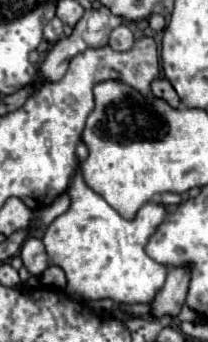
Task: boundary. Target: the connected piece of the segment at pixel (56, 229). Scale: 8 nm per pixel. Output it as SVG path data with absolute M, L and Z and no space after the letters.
M81 177L71 181L67 193L71 195L71 209L59 215L43 233L49 265L61 267L67 275L67 295L75 301L109 297L117 305L151 303L165 283L167 267L147 257L145 245L165 219L165 207L149 201L133 219L123 219L101 195L93 193Z

